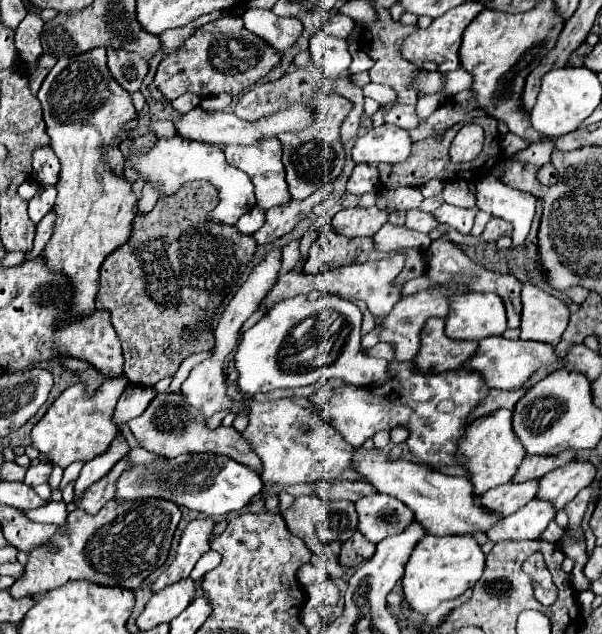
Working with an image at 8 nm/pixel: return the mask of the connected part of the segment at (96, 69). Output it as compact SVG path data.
M95 48L91 52L73 56L73 58L61 58L51 68L47 78L43 80L39 94L37 94L41 106L43 106L43 120L47 124L47 134L51 138L51 148L61 160L61 174L57 186L57 222L53 228L53 238L45 248L45 258L51 270L61 270L67 274L73 282L75 296L71 302L71 316L87 316L95 310L95 292L97 292L97 280L99 280L99 266L107 258L107 252L113 252L121 244L127 242L131 236L131 220L137 212L137 196L131 188L131 182L123 174L111 172L105 148L103 146L119 146L121 134L127 132L127 122L137 118L137 110L131 102L131 94L123 90L115 78L107 76L107 58L103 48Z

